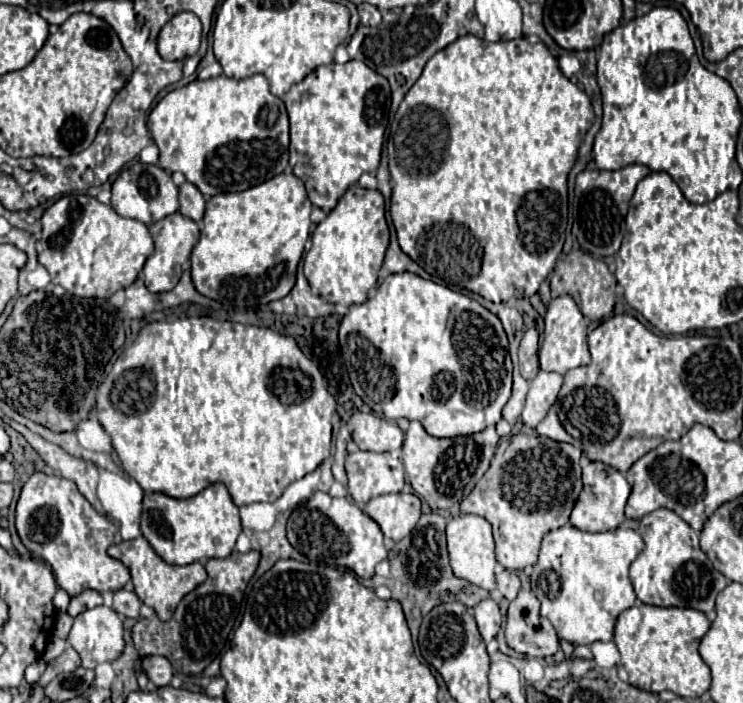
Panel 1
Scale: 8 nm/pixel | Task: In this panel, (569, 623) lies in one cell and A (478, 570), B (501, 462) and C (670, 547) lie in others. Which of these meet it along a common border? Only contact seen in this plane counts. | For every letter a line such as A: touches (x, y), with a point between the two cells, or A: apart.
A: apart
B: touches (541, 541)
C: touches (632, 562)

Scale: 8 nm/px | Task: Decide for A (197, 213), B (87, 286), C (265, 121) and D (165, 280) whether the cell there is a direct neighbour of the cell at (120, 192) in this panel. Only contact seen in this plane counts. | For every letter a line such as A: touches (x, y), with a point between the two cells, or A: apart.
A: touches (178, 198)
B: touches (126, 216)
C: touches (163, 168)
D: touches (163, 217)

